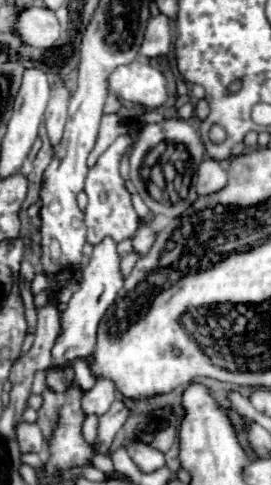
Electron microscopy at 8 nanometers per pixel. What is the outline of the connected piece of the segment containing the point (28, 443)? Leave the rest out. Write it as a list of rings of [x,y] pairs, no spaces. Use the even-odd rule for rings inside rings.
[[[22,421],[20,427],[16,429],[16,437],[18,437],[18,445],[20,445],[20,453],[38,453],[42,449],[42,431],[36,423],[26,423]]]

